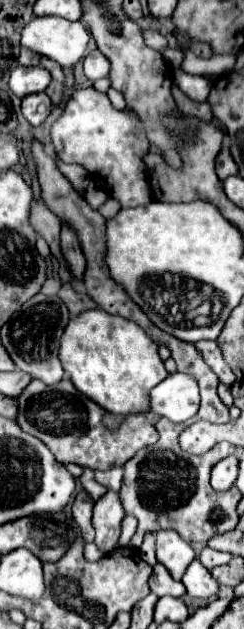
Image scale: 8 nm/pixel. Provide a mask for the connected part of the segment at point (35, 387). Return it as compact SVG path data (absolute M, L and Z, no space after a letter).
M63 379L55 385L45 385L41 381L31 381L27 389L17 399L19 403L19 427L25 433L39 437L55 455L59 463L77 463L89 469L111 469L123 467L139 449L153 445L157 441L155 427L147 421L145 415L131 415L125 419L119 431L107 431L103 427L105 411L81 395L71 381Z

